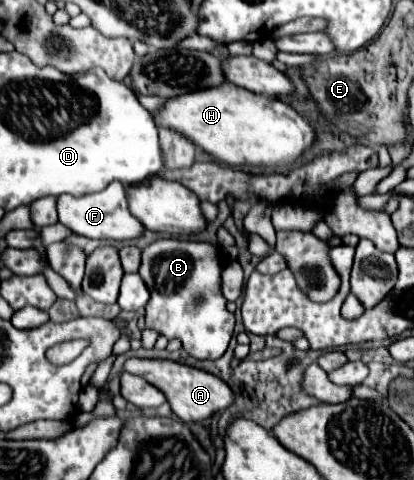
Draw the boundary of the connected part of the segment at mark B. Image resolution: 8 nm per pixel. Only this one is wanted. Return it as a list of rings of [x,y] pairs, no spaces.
[[[161,239],[147,245],[143,249],[141,267],[139,267],[139,275],[143,277],[151,293],[151,299],[145,305],[145,325],[149,329],[157,329],[167,339],[173,339],[173,337],[181,339],[183,349],[195,359],[219,359],[231,341],[233,325],[235,325],[235,317],[225,309],[227,299],[221,293],[221,271],[227,267],[227,263],[229,263],[227,255],[221,253],[221,249],[217,249],[215,245],[205,241],[175,241],[175,243],[169,241],[167,243],[167,239]]]

